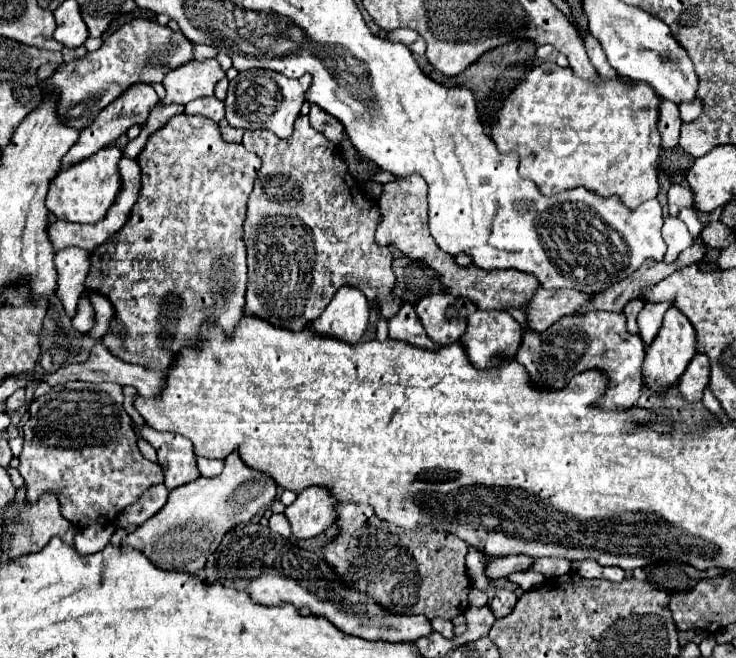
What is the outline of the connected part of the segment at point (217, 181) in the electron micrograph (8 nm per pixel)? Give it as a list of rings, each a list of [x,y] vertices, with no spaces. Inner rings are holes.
[[[182,113],[182,115],[174,115],[162,129],[158,129],[156,133],[150,135],[146,147],[142,149],[142,153],[138,157],[138,163],[142,167],[140,197],[138,197],[136,205],[132,207],[128,223],[118,233],[114,233],[114,237],[110,237],[104,245],[100,245],[100,247],[96,247],[92,251],[92,255],[90,255],[92,267],[90,267],[90,273],[88,273],[88,279],[86,279],[86,289],[106,295],[112,301],[112,305],[114,305],[114,315],[126,327],[126,341],[124,343],[116,337],[114,331],[110,331],[104,337],[106,345],[120,359],[124,359],[128,363],[138,363],[138,365],[144,365],[146,369],[164,371],[170,365],[170,361],[172,361],[172,353],[176,353],[176,349],[180,345],[198,341],[200,321],[218,321],[220,327],[224,327],[226,333],[232,333],[236,321],[242,317],[244,293],[246,293],[246,247],[244,247],[244,239],[242,239],[244,237],[242,225],[244,225],[244,219],[246,219],[246,203],[248,203],[248,197],[252,193],[252,187],[254,187],[254,181],[256,181],[256,175],[260,171],[262,161],[254,153],[246,151],[244,145],[226,143],[220,137],[218,123],[214,123],[212,119],[202,117],[202,115],[186,115],[186,113]]]

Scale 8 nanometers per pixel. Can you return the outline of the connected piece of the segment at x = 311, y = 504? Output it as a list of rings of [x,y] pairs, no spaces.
[[[312,487],[304,489],[296,501],[286,507],[284,515],[292,527],[292,535],[296,539],[310,539],[322,533],[326,527],[334,523],[334,505],[332,497],[328,497],[326,489]]]

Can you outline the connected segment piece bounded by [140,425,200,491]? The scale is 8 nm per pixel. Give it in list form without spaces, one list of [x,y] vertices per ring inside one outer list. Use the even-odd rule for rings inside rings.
[[[142,425],[140,435],[156,449],[158,463],[164,469],[164,485],[168,491],[200,477],[192,443],[188,439],[174,433],[154,433],[148,425]]]

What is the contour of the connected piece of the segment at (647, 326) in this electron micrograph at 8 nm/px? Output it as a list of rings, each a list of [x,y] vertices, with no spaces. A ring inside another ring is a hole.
[[[646,303],[642,313],[638,315],[638,329],[640,329],[640,337],[646,345],[650,345],[656,335],[660,333],[660,327],[662,327],[662,319],[664,319],[664,313],[668,311],[668,303]]]

